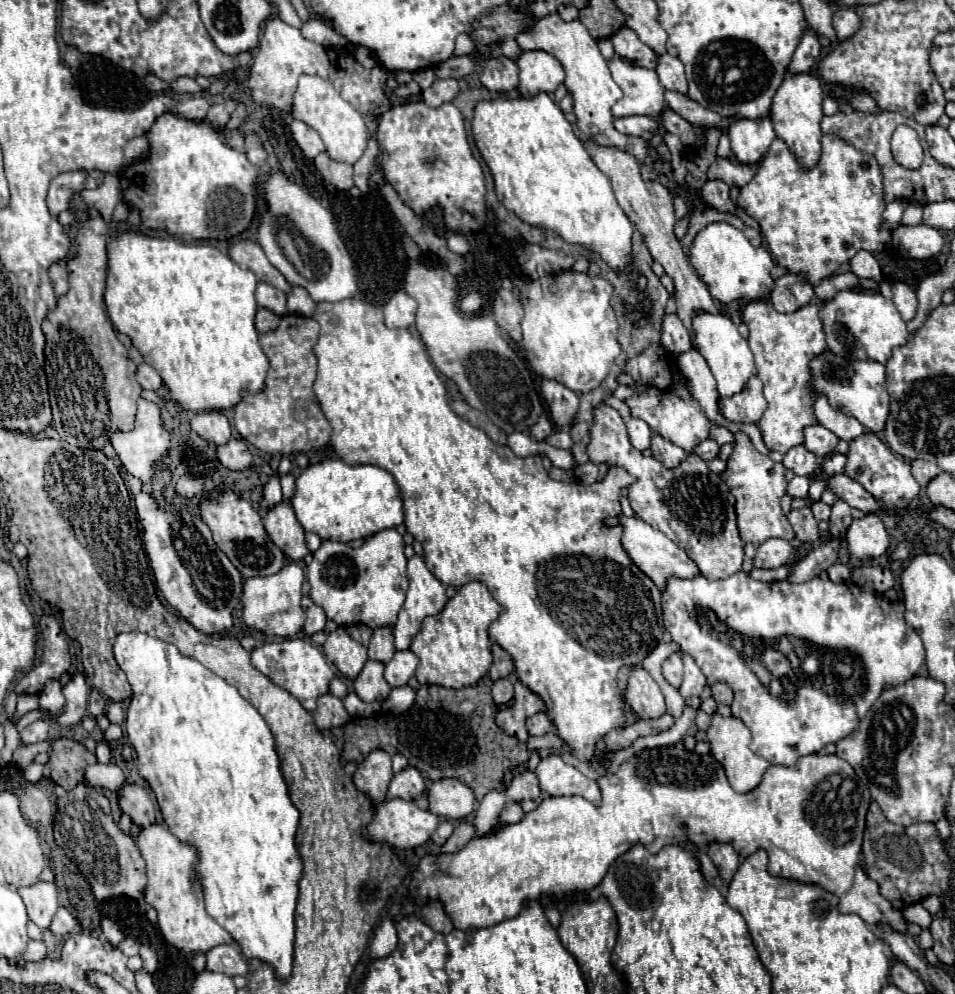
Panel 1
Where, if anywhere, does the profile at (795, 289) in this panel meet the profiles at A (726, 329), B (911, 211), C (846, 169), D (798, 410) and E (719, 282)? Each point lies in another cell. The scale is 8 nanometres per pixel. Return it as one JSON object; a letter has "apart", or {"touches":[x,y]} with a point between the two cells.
{"A":"apart","B":"apart","C":{"touches":[802,277]},"D":{"touches":[788,312]},"E":{"touches":[772,290]}}

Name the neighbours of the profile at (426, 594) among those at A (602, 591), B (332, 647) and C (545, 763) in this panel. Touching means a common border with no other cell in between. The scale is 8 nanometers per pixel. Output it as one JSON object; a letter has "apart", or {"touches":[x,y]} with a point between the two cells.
{"A":{"touches":[432,573]},"B":"apart","C":"apart"}

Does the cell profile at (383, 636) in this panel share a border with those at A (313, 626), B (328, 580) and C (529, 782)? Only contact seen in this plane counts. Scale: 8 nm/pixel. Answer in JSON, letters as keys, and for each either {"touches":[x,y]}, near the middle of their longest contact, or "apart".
{"A":"apart","B":{"touches":[382,626]},"C":"apart"}

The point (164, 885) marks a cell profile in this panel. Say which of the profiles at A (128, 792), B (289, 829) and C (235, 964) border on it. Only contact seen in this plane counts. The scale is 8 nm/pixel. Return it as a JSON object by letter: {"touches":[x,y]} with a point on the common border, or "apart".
{"A":{"touches":[149,825]},"B":{"touches":[186,843]},"C":{"touches":[219,944]}}

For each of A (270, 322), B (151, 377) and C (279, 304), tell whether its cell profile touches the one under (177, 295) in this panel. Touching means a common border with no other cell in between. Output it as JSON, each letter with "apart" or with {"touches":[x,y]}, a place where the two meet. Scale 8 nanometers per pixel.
{"A":{"touches":[254,321]},"B":{"touches":[155,370]},"C":{"touches":[254,295]}}

